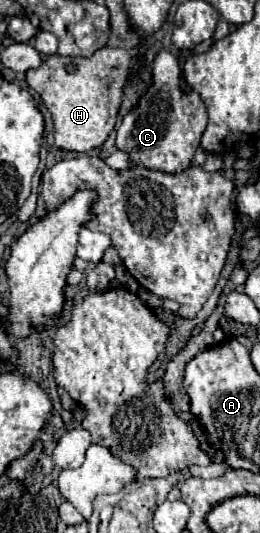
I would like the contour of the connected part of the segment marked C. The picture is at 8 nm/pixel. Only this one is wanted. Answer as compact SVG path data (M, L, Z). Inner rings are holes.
M160 49L152 63L152 83L116 129L116 149L128 153L132 165L162 173L182 173L192 165L206 123L208 111L200 95L182 85L178 57Z

